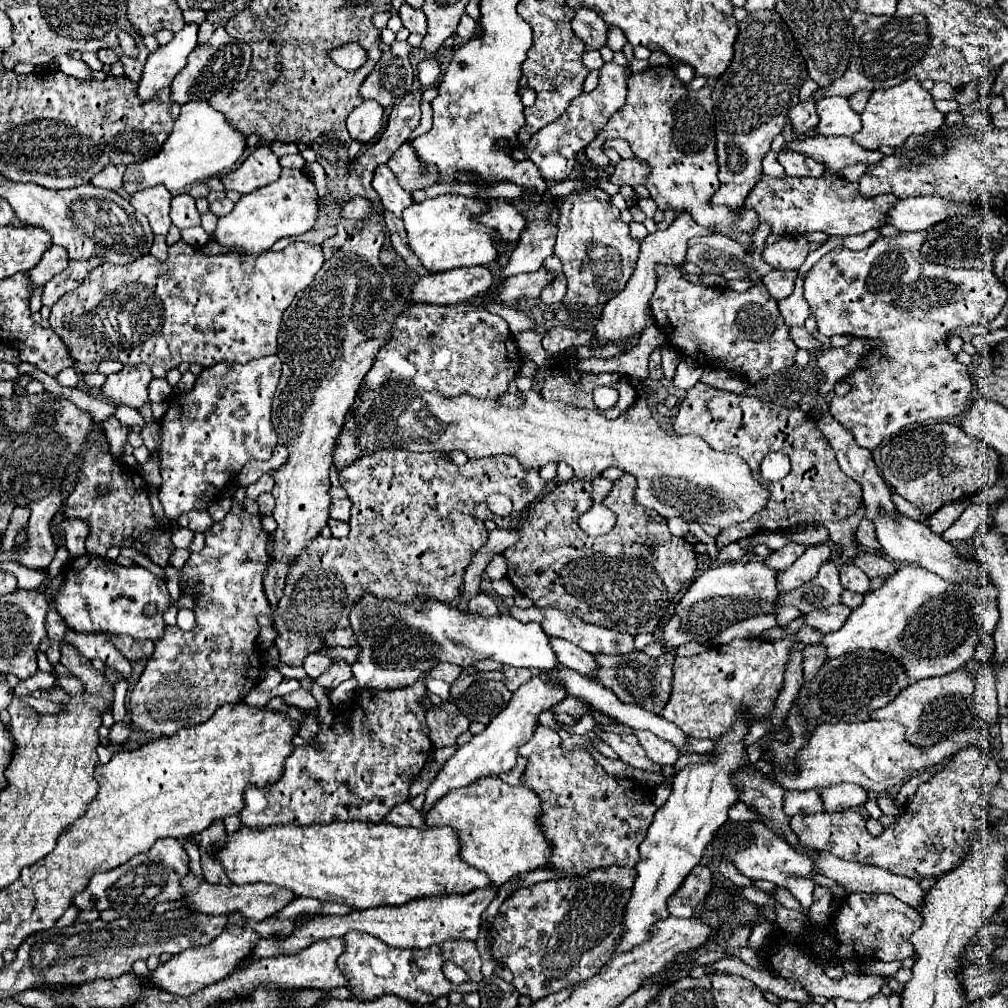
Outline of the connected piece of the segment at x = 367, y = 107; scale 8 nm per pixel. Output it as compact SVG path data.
M364 100L348 116L348 132L354 140L370 142L382 128L382 106L374 100Z

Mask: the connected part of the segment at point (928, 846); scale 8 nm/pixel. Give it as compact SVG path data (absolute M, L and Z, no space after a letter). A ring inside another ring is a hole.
M978 746L962 748L932 780L918 786L906 812L876 838L866 830L866 820L856 810L834 814L796 814L790 818L790 828L806 848L826 850L842 860L876 864L878 868L886 868L898 876L938 878L946 870L952 870L952 866L956 866L970 850L970 836L974 832L988 830L992 824L990 820L984 820L986 814L979 804L979 800L988 801L988 797L977 791L984 770L986 760Z

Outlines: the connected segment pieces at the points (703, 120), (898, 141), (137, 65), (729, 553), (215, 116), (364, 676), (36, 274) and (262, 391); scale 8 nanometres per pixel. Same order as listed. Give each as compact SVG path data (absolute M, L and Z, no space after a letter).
M654 66L648 68L644 72L632 74L628 78L628 96L626 96L626 104L622 106L620 112L616 112L608 126L604 126L604 130L597 134L596 140L586 148L586 156L590 158L590 162L594 166L606 167L609 165L610 159L602 150L606 140L622 138L626 142L630 142L636 158L646 160L652 170L648 176L648 184L644 184L650 190L652 200L656 202L656 206L660 210L666 210L668 206L672 206L676 212L684 212L688 210L692 214L692 218L708 228L712 226L716 232L722 232L734 240L738 240L740 244L748 246L748 250L752 248L752 232L758 228L756 222L756 212L746 212L742 210L742 216L738 212L728 210L726 206L708 206L710 196L718 190L718 164L716 164L716 136L714 136L714 112L712 112L712 100L710 100L710 86L700 88L700 90L690 90L684 82L678 80L676 72L672 66Z
M916 78L906 80L888 90L872 92L860 118L862 118L862 130L854 134L852 140L866 150L878 150L880 146L896 148L902 146L912 134L926 134L940 130L940 126L944 126L944 114L934 108L930 92L924 90Z
M136 42L136 48L138 48L138 56L136 56L136 58L120 56L120 60L122 60L122 64L124 64L124 76L130 78L132 82L138 82L138 80L140 80L142 66L144 66L148 54L150 54L142 42Z
M732 542L732 544L724 546L724 548L718 552L718 560L720 560L720 562L736 562L736 560L740 560L744 554L746 554L746 550L740 548L738 542Z
M204 100L188 102L182 106L182 112L174 122L174 130L162 144L160 152L140 164L132 164L126 168L124 192L132 196L134 192L156 184L164 184L172 194L184 192L194 182L202 182L216 174L232 170L232 166L240 160L244 148L246 136L236 132L218 110L214 110Z
M374 596L362 598L350 614L350 624L354 634L358 636L358 644L362 648L360 658L352 666L352 676L360 684L360 688L400 688L412 686L420 678L420 670L428 670L428 666L436 666L436 662L450 662L462 668L472 666L476 660L496 660L502 664L510 664L516 668L530 668L530 670L554 670L560 666L554 648L550 646L550 636L536 624L536 622L518 622L512 616L496 616L496 618L480 618L476 614L462 614L458 608L442 602L426 602L420 612L400 606L392 600L378 600Z
M50 246L38 266L30 270L30 294L40 290L48 280L52 280L58 272L62 272L68 266L68 254L60 246Z
M272 354L272 356L262 356L262 358L256 358L256 360L246 362L246 364L218 362L216 366L204 368L204 370L200 372L200 376L196 378L194 388L192 388L190 392L176 392L176 390L174 390L174 392L168 396L168 410L166 410L164 418L160 420L162 442L160 442L160 452L158 452L158 456L160 456L160 474L162 474L162 480L164 480L162 486L160 486L158 496L160 496L160 502L162 502L162 506L164 506L166 518L176 520L176 518L180 518L182 514L186 514L186 512L190 512L190 510L208 510L208 506L210 506L212 502L224 498L224 494L226 494L224 488L238 478L238 474L240 474L240 470L244 468L246 462L250 462L250 460L270 460L272 450L274 450L274 446L278 444L278 434L276 434L276 430L274 430L274 426L272 426L270 412L272 412L272 398L274 398L274 394L276 394L280 374L282 374L282 362L280 362L280 358L278 358L276 354Z

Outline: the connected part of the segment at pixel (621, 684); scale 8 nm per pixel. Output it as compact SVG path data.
M668 648L666 654L662 654L660 658L650 658L644 652L636 652L636 654L628 654L624 658L620 656L600 656L594 654L596 660L596 668L594 668L594 676L606 686L610 688L622 702L630 702L630 704L638 704L648 712L660 714L662 708L666 706L668 698L670 698L670 676L672 676L672 666L676 660L674 648Z

